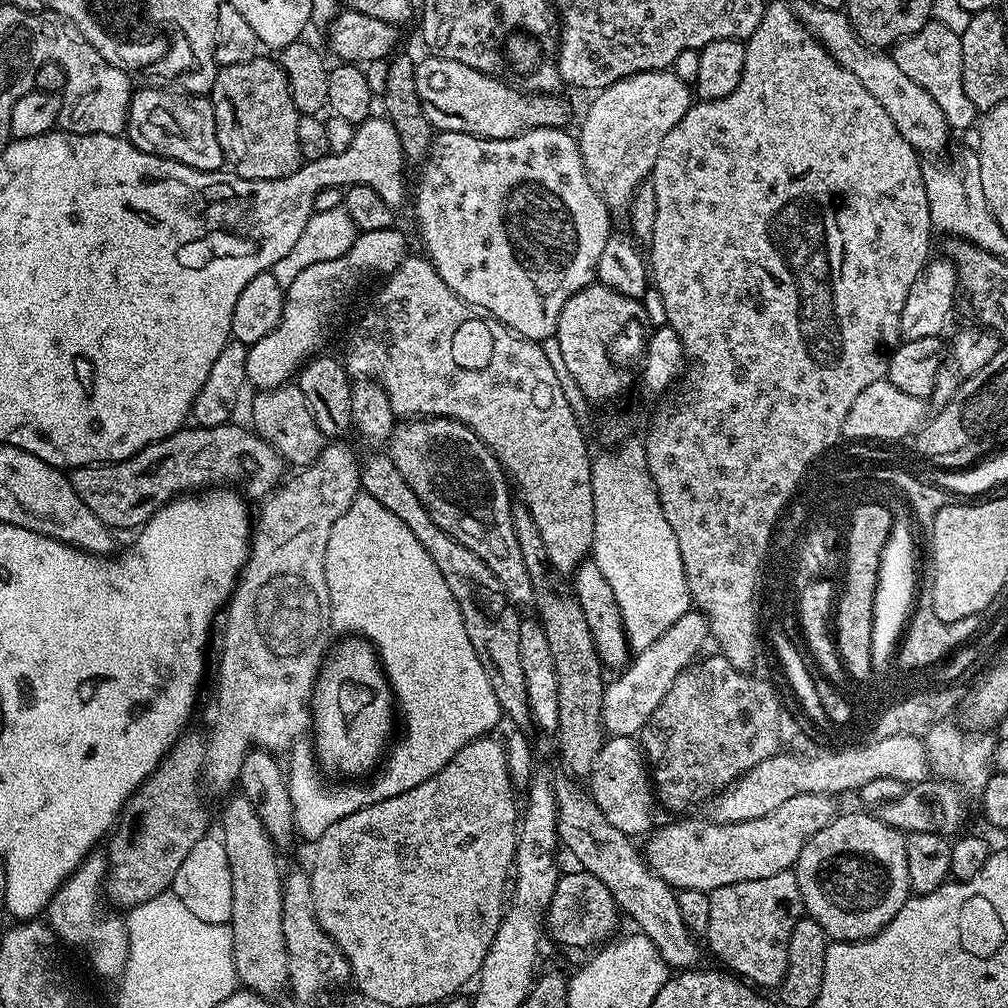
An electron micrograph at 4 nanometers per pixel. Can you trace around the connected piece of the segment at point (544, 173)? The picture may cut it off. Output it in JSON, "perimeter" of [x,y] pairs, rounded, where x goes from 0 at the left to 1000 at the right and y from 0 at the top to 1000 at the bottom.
{"perimeter":[[[531,127],[520,131],[517,135],[501,139],[479,139],[476,135],[457,131],[434,130],[430,134],[429,147],[419,166],[421,168],[417,171],[417,180],[413,183],[413,222],[417,225],[418,236],[421,237],[420,249],[432,264],[438,280],[446,284],[451,294],[461,298],[469,306],[475,306],[477,311],[483,312],[487,316],[497,317],[503,325],[509,325],[515,333],[520,333],[523,337],[535,339],[543,333],[552,332],[554,312],[558,312],[558,304],[562,304],[563,297],[573,292],[573,288],[591,278],[593,256],[597,253],[605,233],[603,227],[605,207],[592,190],[591,184],[583,178],[583,171],[579,168],[579,158],[575,156],[572,136],[568,132],[566,135],[560,127]]]}

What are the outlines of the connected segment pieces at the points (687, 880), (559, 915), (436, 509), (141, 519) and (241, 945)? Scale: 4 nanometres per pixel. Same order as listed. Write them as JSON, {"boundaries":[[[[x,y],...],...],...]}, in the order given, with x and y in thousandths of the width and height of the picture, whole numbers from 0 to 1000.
{"boundaries":[[[[820,786],[792,788],[792,792],[776,796],[772,804],[756,812],[731,817],[712,817],[701,813],[675,813],[672,817],[651,821],[642,830],[643,838],[637,841],[637,849],[643,860],[668,883],[680,881],[703,886],[728,875],[764,871],[764,867],[783,864],[793,851],[796,839],[829,813],[831,801],[825,794],[828,793]]],[[[578,863],[561,864],[557,868],[554,884],[546,894],[542,905],[542,925],[557,933],[563,940],[583,940],[586,937],[595,938],[604,932],[611,921],[613,902],[611,892],[589,867]]],[[[446,413],[405,415],[390,424],[383,440],[383,448],[388,452],[391,462],[395,462],[395,470],[399,470],[407,486],[411,486],[415,498],[423,502],[427,514],[431,514],[431,518],[438,526],[445,528],[454,539],[474,550],[478,558],[482,558],[482,562],[494,573],[509,600],[527,600],[530,592],[526,569],[522,569],[522,558],[518,554],[518,546],[514,546],[514,534],[508,517],[510,492],[500,465],[496,463],[484,441],[474,435],[474,431],[470,431],[468,425]]],[[[234,420],[207,425],[184,423],[157,438],[146,440],[137,450],[124,456],[70,465],[73,490],[89,502],[93,514],[112,526],[138,525],[158,504],[175,493],[211,482],[229,482],[247,497],[261,497],[283,471],[282,455],[249,424],[241,425]]],[[[234,788],[234,791],[227,796],[222,802],[222,807],[218,810],[218,817],[222,820],[222,827],[220,826],[220,834],[224,843],[224,852],[227,855],[228,861],[228,879],[231,880],[231,905],[228,914],[230,923],[230,945],[232,946],[232,958],[234,959],[234,971],[247,984],[254,984],[257,988],[264,988],[267,990],[273,989],[274,983],[279,979],[280,981],[286,975],[286,943],[284,942],[284,931],[280,927],[280,887],[282,886],[280,880],[280,865],[277,865],[274,859],[274,847],[272,838],[269,832],[264,827],[264,823],[260,819],[260,815],[256,812],[256,808],[252,804],[249,796],[242,791],[241,788]]]]}

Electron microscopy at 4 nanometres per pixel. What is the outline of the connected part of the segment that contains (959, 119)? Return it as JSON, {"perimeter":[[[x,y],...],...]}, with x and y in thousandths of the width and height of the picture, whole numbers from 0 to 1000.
{"perimeter":[[[922,22],[915,26],[906,36],[900,36],[898,40],[893,40],[890,44],[885,45],[883,55],[887,62],[891,63],[891,68],[899,73],[903,80],[909,81],[915,89],[919,89],[927,101],[931,103],[931,108],[935,109],[938,114],[938,121],[941,128],[960,127],[969,122],[970,109],[962,97],[958,97],[958,89],[954,89],[954,42],[952,41],[952,32],[949,29],[939,28],[937,24]]]}

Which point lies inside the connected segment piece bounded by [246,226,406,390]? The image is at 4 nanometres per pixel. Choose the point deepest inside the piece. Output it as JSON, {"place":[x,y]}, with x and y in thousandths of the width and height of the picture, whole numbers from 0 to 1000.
{"place":[276,354]}

